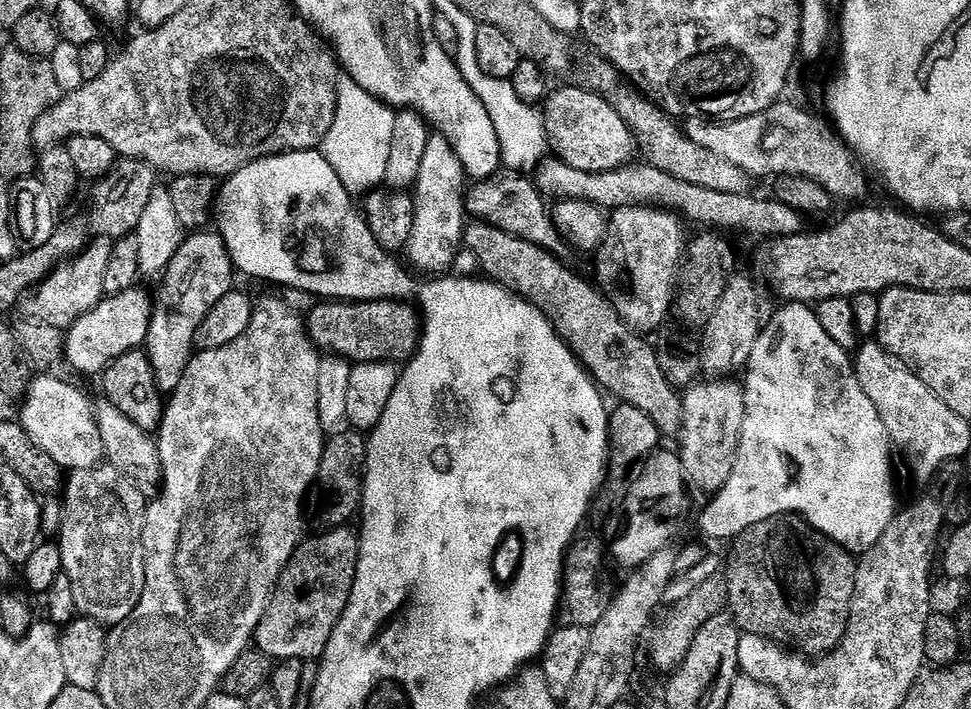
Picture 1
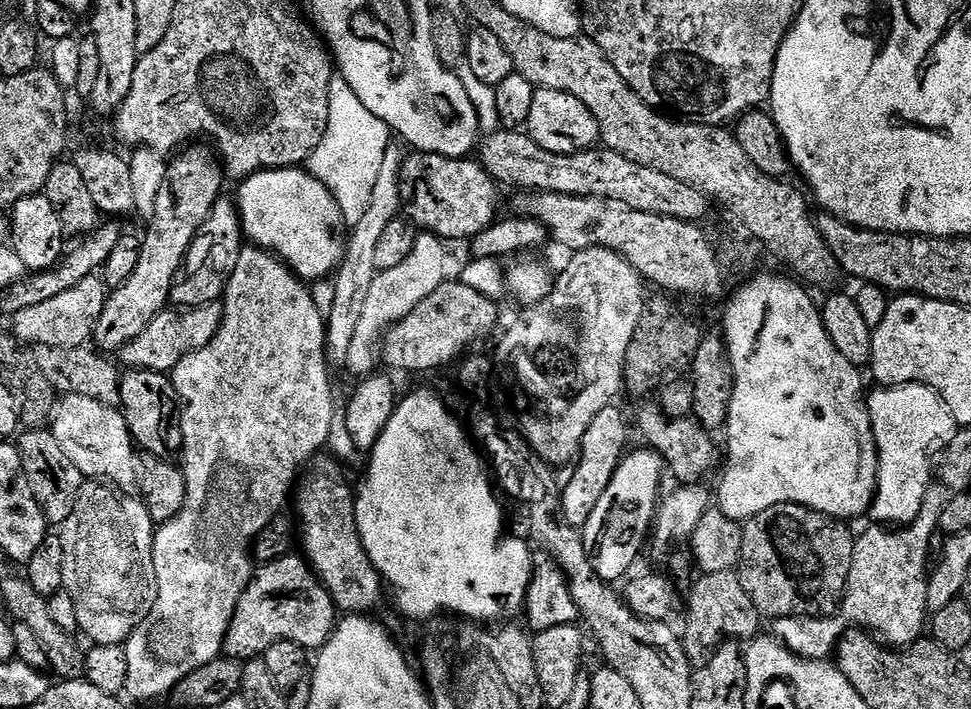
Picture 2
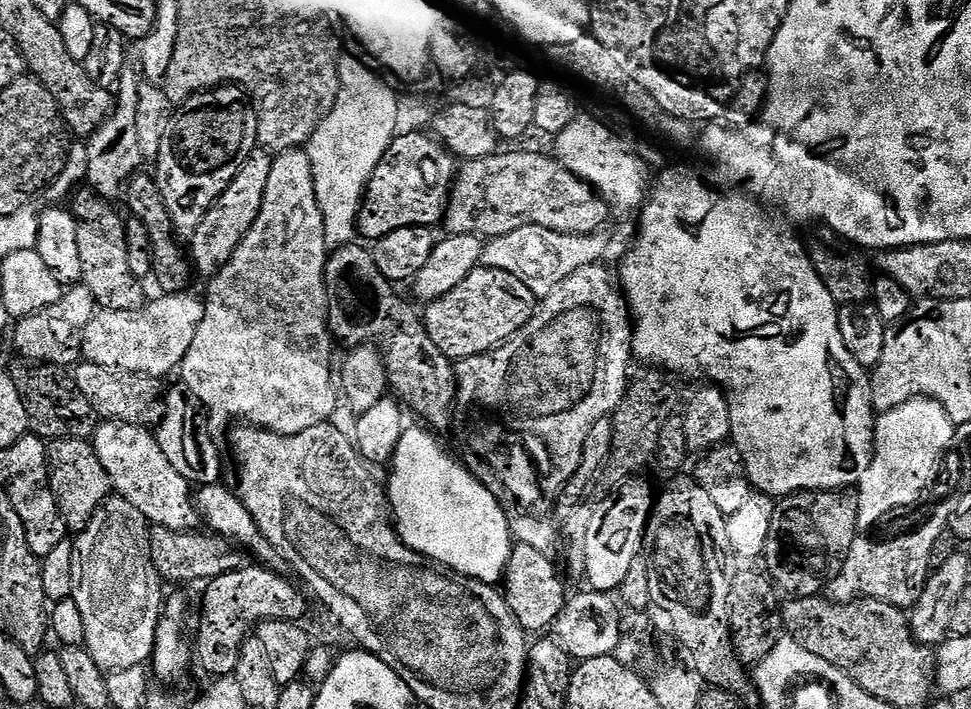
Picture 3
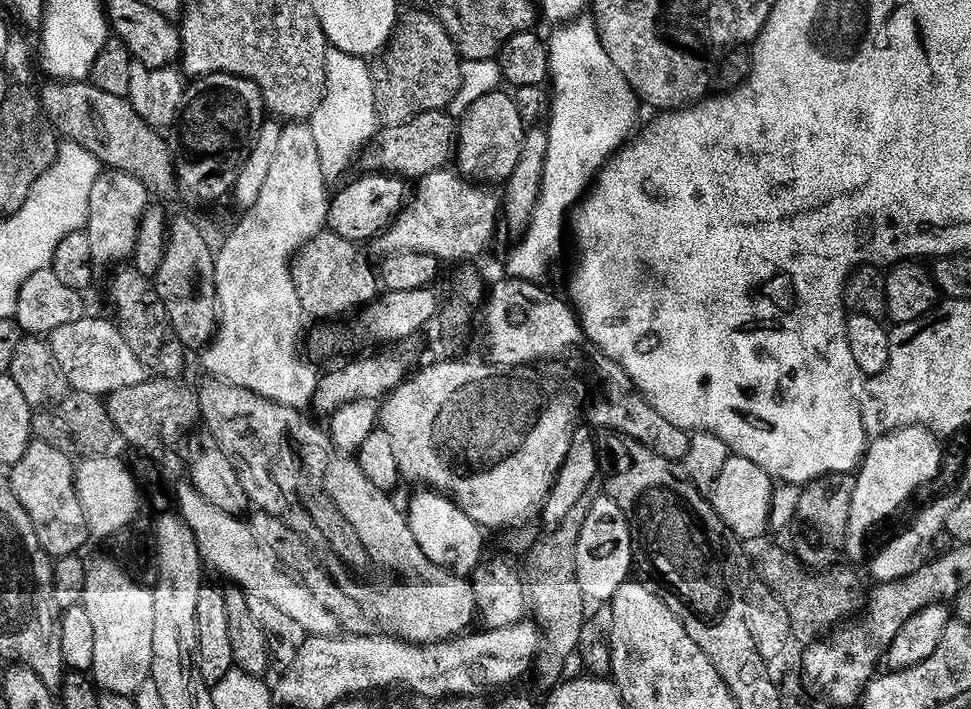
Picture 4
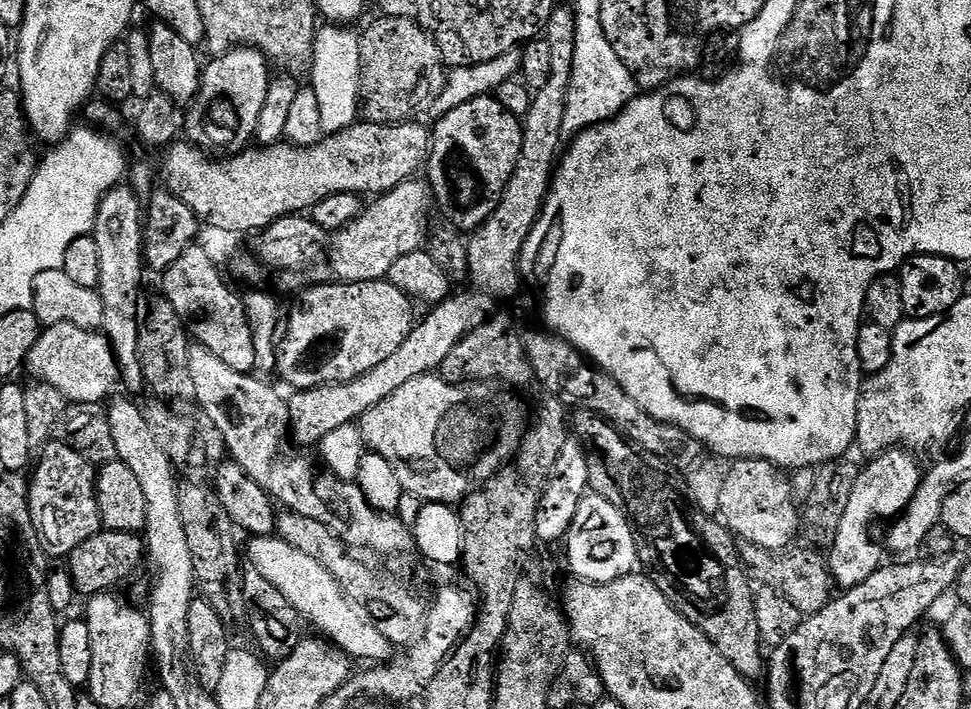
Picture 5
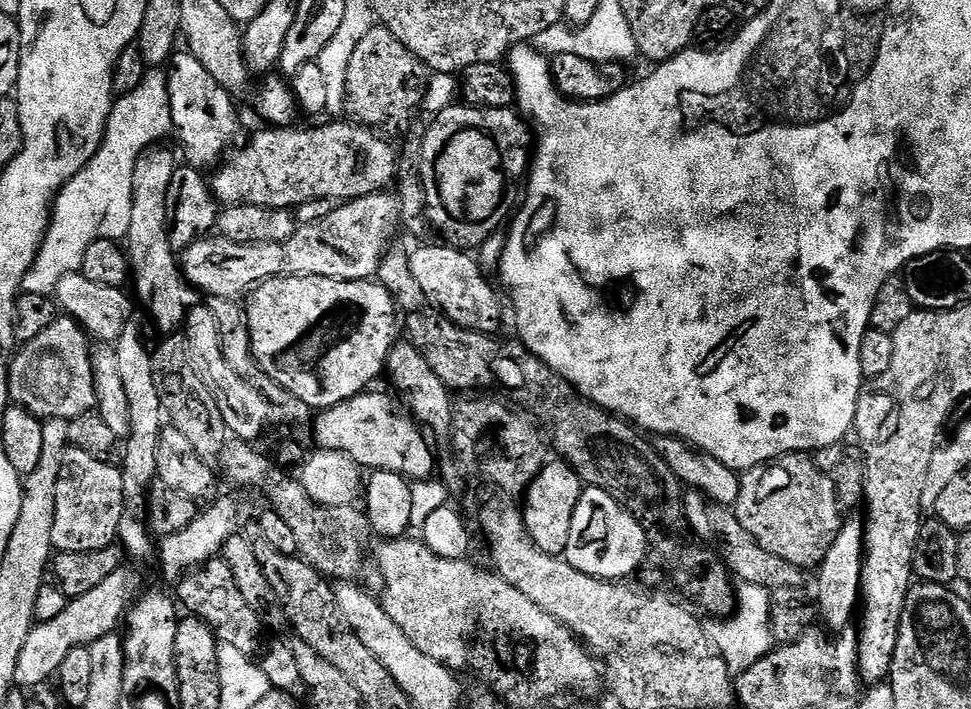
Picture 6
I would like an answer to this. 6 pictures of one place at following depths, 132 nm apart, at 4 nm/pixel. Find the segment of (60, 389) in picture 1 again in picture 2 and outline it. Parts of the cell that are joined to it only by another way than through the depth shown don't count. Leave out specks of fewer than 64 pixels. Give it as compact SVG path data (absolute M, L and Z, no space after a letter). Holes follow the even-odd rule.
M65 395L54 413L50 431L54 438L58 438L62 454L78 466L84 477L103 478L121 490L132 490L136 483L136 487L141 483L142 463L136 457L138 448L119 407L92 398Z

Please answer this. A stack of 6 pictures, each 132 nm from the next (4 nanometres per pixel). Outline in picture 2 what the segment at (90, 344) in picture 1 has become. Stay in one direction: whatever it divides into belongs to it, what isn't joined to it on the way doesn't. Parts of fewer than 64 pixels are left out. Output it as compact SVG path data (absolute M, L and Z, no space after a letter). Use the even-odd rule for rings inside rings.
M211 147L208 148L196 148L189 154L188 160L172 160L167 165L163 207L151 218L147 225L148 233L143 233L137 269L130 281L109 295L96 323L92 340L99 351L106 354L121 351L167 307L173 280L181 271L198 230L206 222L217 200L221 199L223 192L220 191L226 185L221 157Z

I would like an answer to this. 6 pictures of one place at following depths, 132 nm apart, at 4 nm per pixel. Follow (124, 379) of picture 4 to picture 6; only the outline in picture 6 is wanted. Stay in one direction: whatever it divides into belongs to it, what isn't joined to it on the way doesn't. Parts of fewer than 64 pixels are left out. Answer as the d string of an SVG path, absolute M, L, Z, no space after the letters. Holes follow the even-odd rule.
M67 314L57 315L54 322L50 322L50 326L46 326L46 330L42 330L42 334L38 334L38 338L30 338L30 342L20 344L18 351L13 355L8 365L8 394L11 403L17 408L24 408L30 414L39 416L41 421L53 420L54 418L62 418L63 420L73 420L82 414L93 411L96 406L96 391L94 390L94 374L92 373L92 348L90 347L90 337L71 316Z

